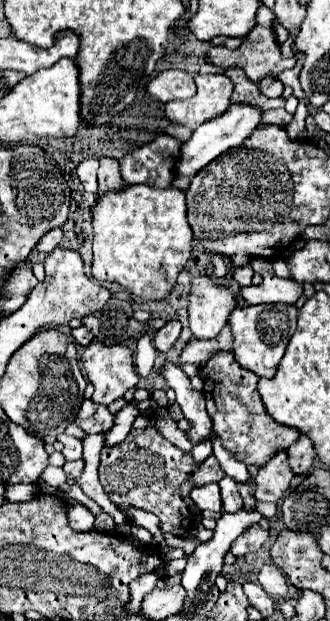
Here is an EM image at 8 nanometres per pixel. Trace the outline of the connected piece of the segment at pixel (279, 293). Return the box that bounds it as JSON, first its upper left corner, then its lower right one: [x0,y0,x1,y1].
[240,272,302,304]

